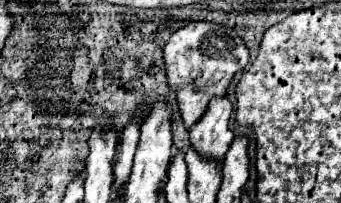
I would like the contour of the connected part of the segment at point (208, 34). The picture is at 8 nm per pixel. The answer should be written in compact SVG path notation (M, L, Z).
M192 22L176 30L164 46L164 64L170 90L176 94L178 110L186 130L190 130L208 108L214 96L224 96L236 72L248 64L248 50L234 30L212 22Z

